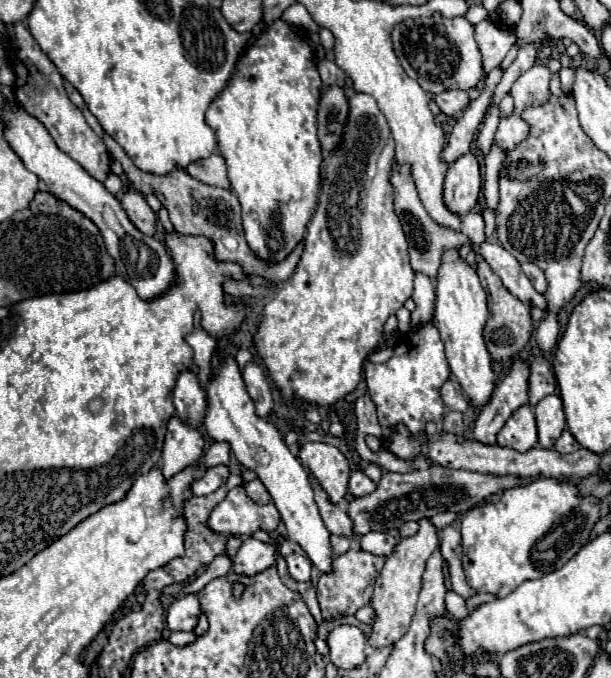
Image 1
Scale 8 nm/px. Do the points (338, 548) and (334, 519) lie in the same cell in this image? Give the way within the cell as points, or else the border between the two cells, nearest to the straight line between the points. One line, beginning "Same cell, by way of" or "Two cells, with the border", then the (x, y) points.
Two cells, with the border (330, 535), (345, 536), (345, 538), (352, 538), (353, 540), (355, 540)

